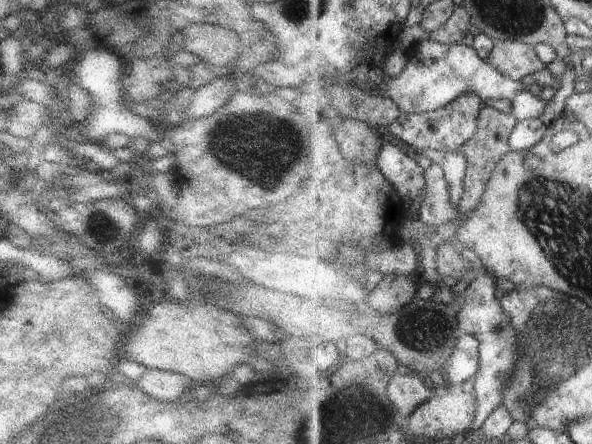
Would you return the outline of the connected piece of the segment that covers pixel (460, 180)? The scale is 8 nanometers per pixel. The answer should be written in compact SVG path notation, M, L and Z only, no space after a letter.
M434 149L422 150L421 154L443 168L444 177L450 185L451 201L455 207L459 207L465 191L464 177L467 165L465 156L458 151L446 152Z

